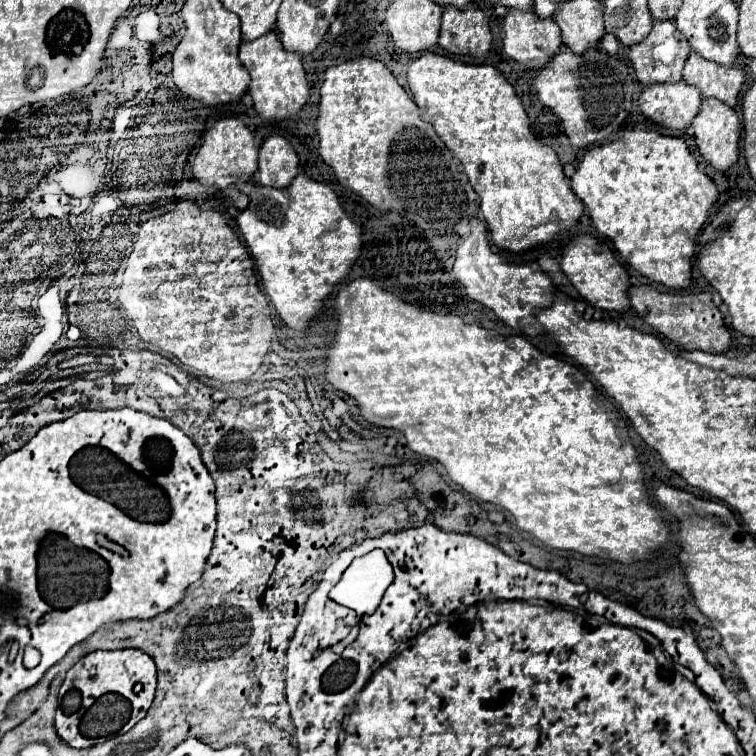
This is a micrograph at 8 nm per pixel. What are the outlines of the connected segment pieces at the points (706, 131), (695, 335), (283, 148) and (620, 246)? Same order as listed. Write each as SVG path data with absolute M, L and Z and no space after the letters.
M713 97L703 99L691 127L701 155L715 169L723 171L737 161L741 123L733 107Z
M649 285L629 287L631 309L637 311L651 327L655 327L669 341L683 345L685 349L699 349L707 353L721 353L731 347L731 333L723 325L721 311L713 305L709 291L699 293L659 293Z
M271 135L259 149L257 179L261 185L287 187L297 175L297 153L283 135Z
M641 129L639 133L625 133L617 141L597 145L583 153L575 175L571 177L571 189L589 209L591 221L597 231L613 241L615 249L635 271L671 289L689 285L695 241L699 231L707 223L709 211L719 193L715 183L703 171L699 171L699 163L687 149L685 139L659 135L651 129Z

